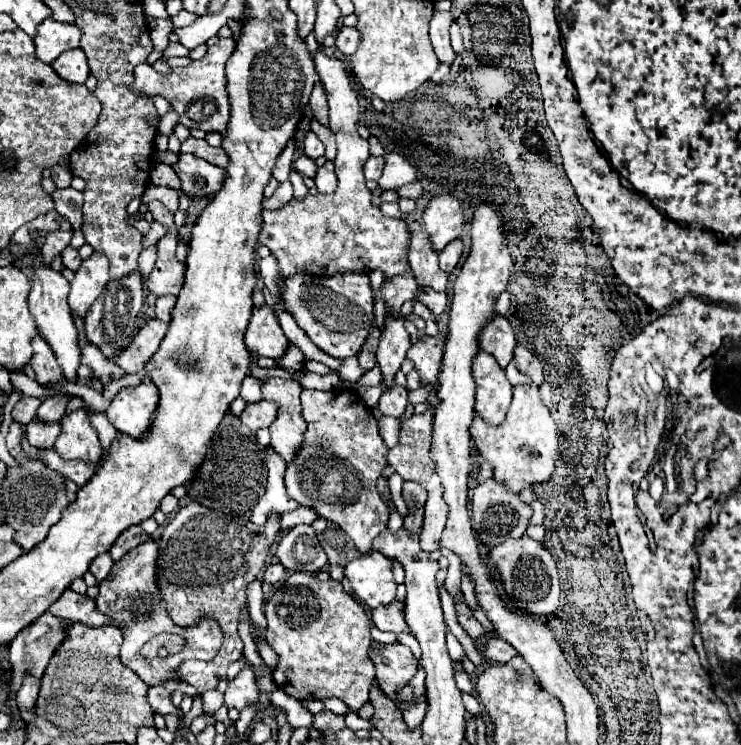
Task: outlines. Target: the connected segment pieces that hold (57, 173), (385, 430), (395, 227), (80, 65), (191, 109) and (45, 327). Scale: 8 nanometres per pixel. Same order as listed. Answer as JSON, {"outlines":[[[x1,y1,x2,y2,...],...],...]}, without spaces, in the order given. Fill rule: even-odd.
{"outlines":[[[54,165,52,167,52,181,56,183,56,187,68,187,72,179,72,173,66,165]],[[382,417,378,421,378,427,380,427,380,435,384,439,386,445,396,445,398,443,398,419,392,419,392,417]],[[320,49,314,55,316,71,320,75,320,81,328,93,328,107,330,107,330,129,336,135,338,143,338,155,334,159,336,165,336,177,338,177,338,189,332,195,308,195,306,199,298,201,292,199,284,209,280,211,262,211,262,231,258,235,258,243,266,245,280,263,280,277,294,275,298,271,304,273,370,273,374,269,384,271,386,279,392,275,398,275,404,271,406,265,406,247,408,247,408,227,400,219,388,219,380,207,372,203,372,191,366,187,366,179,362,175,364,159,370,157,370,145,366,139,358,135,358,97,350,85,346,65,340,59,326,57]],[[80,47,64,51,64,55,60,55,52,63,52,67,62,79,66,79,70,83,84,83,88,79,88,75,90,75,86,55,84,55,84,51]],[[220,39,218,45,208,47,208,53,192,61,188,67,176,67,170,71,170,75,160,75,156,73,148,63,142,63,134,71,134,85,146,93,148,97,152,95,162,95,170,101,170,105,176,109,180,115,180,123,186,125,188,129,202,129,202,131,218,131,224,133,228,119,230,119,230,101,226,93,226,61,234,53,236,41,230,39]],[[28,249,28,253,34,255,34,283,32,283,32,291,30,291,30,297,28,297,30,313,36,319,38,333,42,335,42,339,56,353,56,359,58,359,60,369,62,369,62,375,66,377,66,381,76,383,78,381,76,369,80,367,82,351,80,351,80,341,78,341,78,329,76,329,74,317,70,313,70,307,66,303,66,297,68,297,68,291,70,291,70,283,62,277,62,273,56,273,50,267,44,267,40,263,40,249]]]}

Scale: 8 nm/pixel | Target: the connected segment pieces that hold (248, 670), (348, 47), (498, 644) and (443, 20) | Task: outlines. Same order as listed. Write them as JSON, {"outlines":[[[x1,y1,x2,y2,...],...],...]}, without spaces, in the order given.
{"outlines":[[[244,663,242,671,228,683,226,689,226,707,236,707,238,711,244,709,248,703,254,703,258,699,258,689,254,685,254,667,252,663]],[[342,27,340,29,340,33,336,37,336,47,342,55,346,55,346,57,354,55,358,43,360,43,360,31,356,27]],[[488,637,488,641,484,645,478,647,486,659,490,661,498,661,498,663,506,663,510,661,514,655,518,655,518,651,506,643,504,639,498,639,498,637]],[[434,11,434,17,430,21,430,39,434,45,434,51,440,59,440,63,452,65,454,63,454,49,450,45,450,35,448,35,448,27,452,23,452,15,450,13,442,13,442,11]]]}

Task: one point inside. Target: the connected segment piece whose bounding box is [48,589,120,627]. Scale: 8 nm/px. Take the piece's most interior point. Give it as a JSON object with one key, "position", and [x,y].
{"position":[74,606]}

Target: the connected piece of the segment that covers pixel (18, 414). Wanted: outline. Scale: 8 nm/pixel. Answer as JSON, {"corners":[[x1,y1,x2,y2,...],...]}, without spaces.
{"corners":[[22,395,22,399,20,399,20,401,14,405,14,409,12,409,14,421,28,425,28,423,34,419,36,409,40,407,40,403,42,403,42,401,36,399,36,397,26,397,26,395]]}

